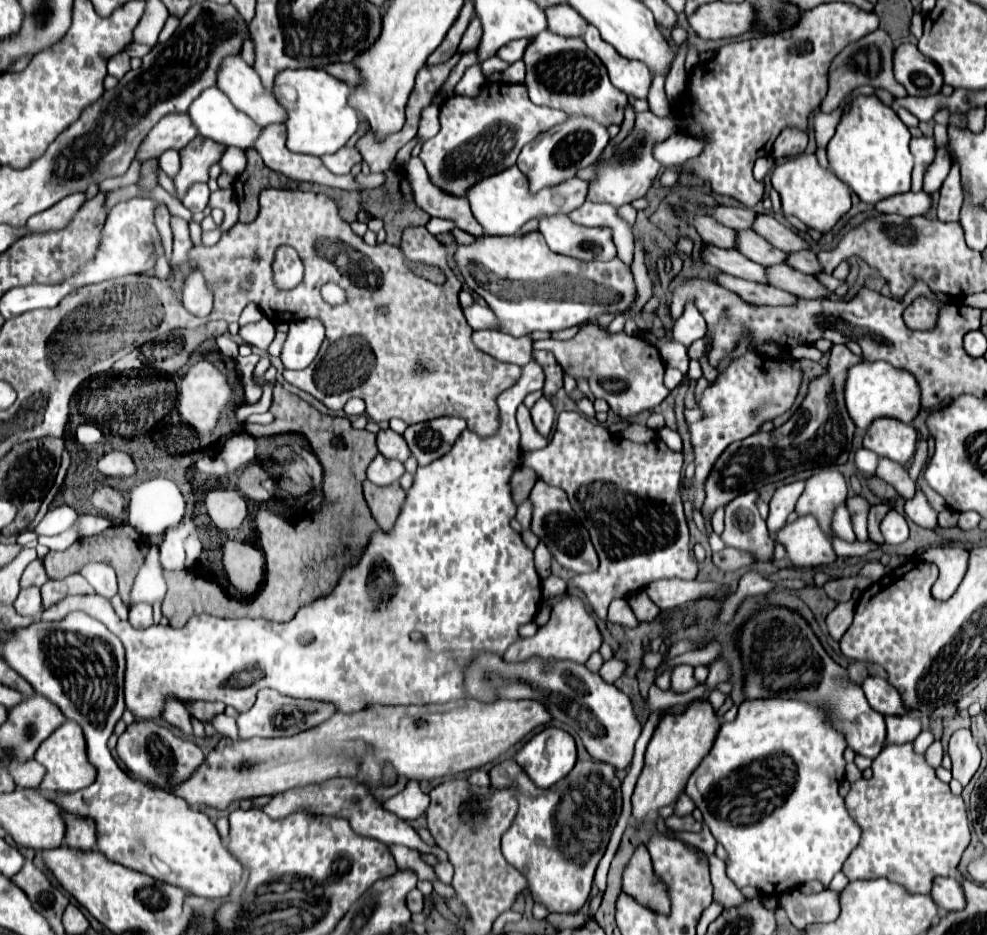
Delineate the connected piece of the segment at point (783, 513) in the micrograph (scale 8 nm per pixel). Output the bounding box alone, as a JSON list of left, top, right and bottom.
[767,482,803,532]

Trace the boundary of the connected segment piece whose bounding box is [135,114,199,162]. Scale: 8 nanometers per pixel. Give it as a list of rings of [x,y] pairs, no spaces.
[[[169,114],[167,118],[157,122],[147,138],[139,144],[135,160],[145,162],[149,158],[157,158],[169,148],[181,150],[183,146],[187,146],[187,142],[197,138],[197,134],[199,132],[195,130],[195,126],[191,126],[187,114]]]

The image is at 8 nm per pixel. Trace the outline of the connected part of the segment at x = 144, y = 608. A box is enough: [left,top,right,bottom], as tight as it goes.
[129,604,153,628]

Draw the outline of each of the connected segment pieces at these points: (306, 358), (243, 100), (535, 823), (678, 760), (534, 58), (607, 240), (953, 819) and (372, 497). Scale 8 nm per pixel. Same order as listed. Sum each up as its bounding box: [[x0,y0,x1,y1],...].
[[281,320,325,370],[217,56,285,126],[489,760,621,912],[633,700,721,820],[523,30,627,126],[539,214,615,260],[841,744,969,894],[363,480,405,530]]

